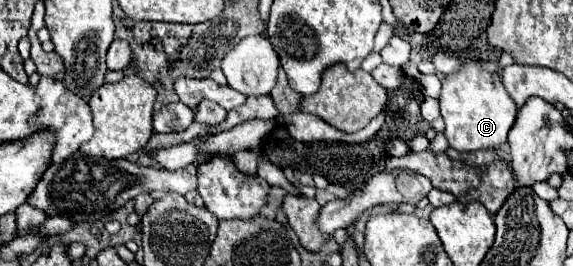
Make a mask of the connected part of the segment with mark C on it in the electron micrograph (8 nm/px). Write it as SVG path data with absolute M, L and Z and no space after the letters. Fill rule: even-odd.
M476 58L464 60L454 74L448 74L442 80L442 90L438 100L440 100L442 118L446 122L444 134L450 146L460 152L472 152L480 148L498 150L506 142L518 112L514 100L510 98L510 94L502 84L500 74L490 74L478 64Z

